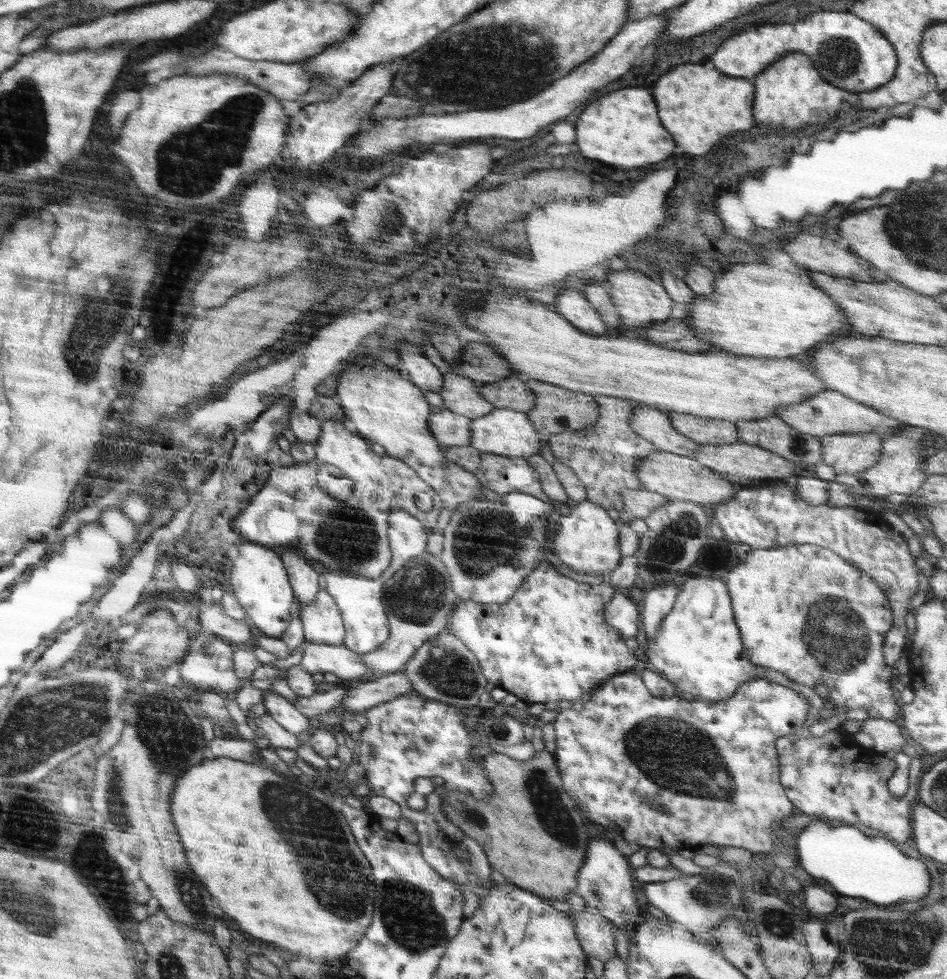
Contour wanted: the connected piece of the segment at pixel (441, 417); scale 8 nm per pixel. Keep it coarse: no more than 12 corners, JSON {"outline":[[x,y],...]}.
{"outline":[[446,408],[428,427],[442,446],[466,446],[472,419]]}

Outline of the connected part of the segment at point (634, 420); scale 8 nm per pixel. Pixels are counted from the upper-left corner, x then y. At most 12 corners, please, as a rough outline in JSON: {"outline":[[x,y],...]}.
{"outline":[[634,408],[630,427],[660,451],[690,458],[700,443],[676,431],[667,412]]}

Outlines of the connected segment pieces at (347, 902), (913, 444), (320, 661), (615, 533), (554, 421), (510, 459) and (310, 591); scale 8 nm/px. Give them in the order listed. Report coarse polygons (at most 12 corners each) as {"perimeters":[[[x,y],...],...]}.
{"perimeters":[[[192,766],[172,818],[218,906],[330,962],[374,880],[334,800]],[[918,428],[881,438],[872,468],[837,474],[856,494],[911,496],[927,477]],[[304,640],[308,674],[342,680],[373,680],[358,654],[343,644]],[[586,499],[552,524],[549,544],[574,572],[621,562],[619,528]],[[530,380],[536,406],[526,412],[542,443],[572,435],[600,418],[594,395]],[[482,452],[472,473],[501,496],[520,491],[552,503],[524,457]],[[286,550],[281,562],[300,604],[316,600],[321,575],[294,550]]]}

